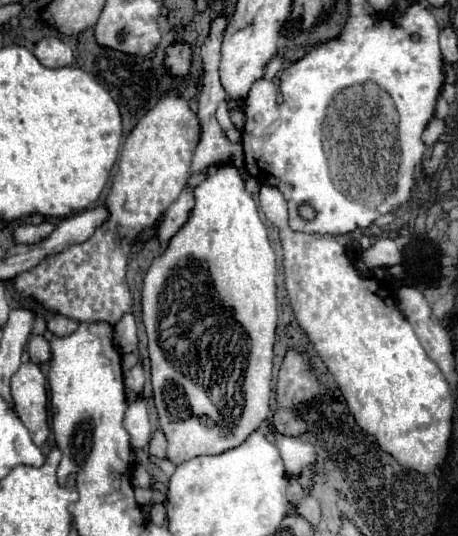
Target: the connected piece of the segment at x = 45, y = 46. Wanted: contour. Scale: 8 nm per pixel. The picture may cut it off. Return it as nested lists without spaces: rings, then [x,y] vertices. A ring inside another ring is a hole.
[[[44,37],[34,47],[36,59],[46,67],[66,67],[72,65],[72,49],[58,37]]]

